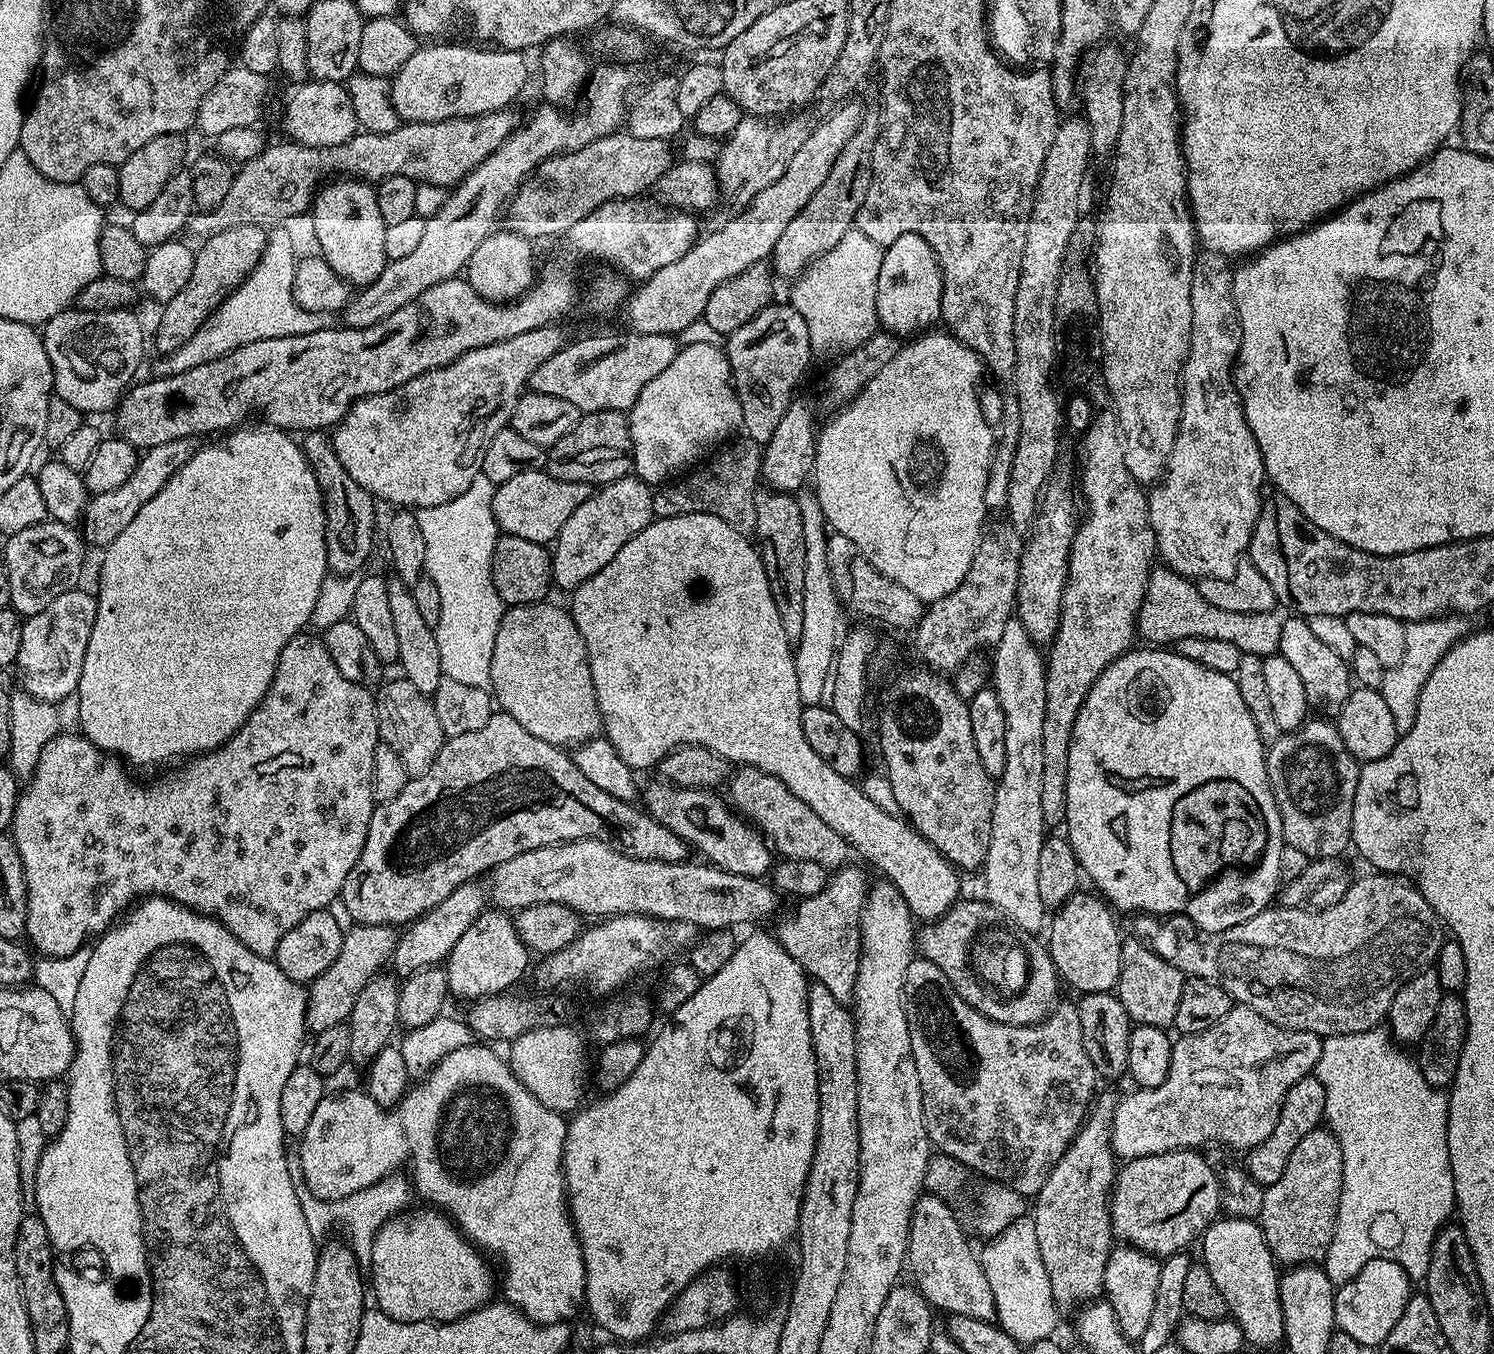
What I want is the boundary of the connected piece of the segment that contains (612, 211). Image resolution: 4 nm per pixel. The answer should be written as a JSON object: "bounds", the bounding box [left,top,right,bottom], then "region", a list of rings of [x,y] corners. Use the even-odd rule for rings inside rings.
{"bounds":[562,198,698,282],"region":[[[617,198],[598,206],[582,222],[570,226],[562,240],[568,243],[572,252],[580,256],[593,256],[613,264],[613,269],[636,282],[643,282],[653,276],[662,266],[678,262],[698,239],[695,215],[684,210],[669,210],[659,203],[647,204],[644,198]]]}

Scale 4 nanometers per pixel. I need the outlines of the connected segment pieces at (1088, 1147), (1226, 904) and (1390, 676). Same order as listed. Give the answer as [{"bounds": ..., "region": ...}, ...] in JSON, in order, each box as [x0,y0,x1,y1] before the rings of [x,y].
[{"bounds":[1032,1092,1118,1310],"region":[[[1103,1092],[1093,1099],[1072,1145],[1062,1154],[1058,1166],[1050,1170],[1046,1186],[1034,1197],[1036,1217],[1032,1228],[1036,1231],[1034,1244],[1038,1248],[1038,1262],[1046,1266],[1050,1290],[1060,1310],[1076,1310],[1101,1299],[1106,1262],[1114,1247],[1110,1193],[1118,1171],[1118,1157],[1112,1151],[1112,1123],[1118,1096]]]},{"bounds":[1064,646,1284,933],"region":[[[1139,646],[1133,647],[1131,650],[1119,656],[1112,664],[1106,666],[1106,670],[1102,670],[1102,674],[1094,682],[1094,686],[1090,688],[1090,694],[1086,694],[1086,702],[1082,702],[1082,710],[1078,710],[1078,718],[1074,718],[1074,730],[1070,734],[1070,766],[1066,774],[1066,814],[1064,815],[1064,824],[1066,831],[1066,839],[1068,845],[1074,850],[1074,854],[1078,858],[1083,875],[1088,876],[1096,883],[1095,891],[1113,909],[1128,912],[1127,914],[1151,914],[1158,917],[1189,916],[1193,925],[1201,933],[1221,932],[1230,926],[1238,926],[1242,922],[1246,922],[1250,918],[1254,918],[1259,912],[1264,911],[1273,903],[1274,897],[1278,892],[1278,885],[1281,883],[1278,874],[1278,854],[1282,854],[1284,849],[1284,831],[1282,830],[1282,818],[1280,811],[1276,805],[1276,799],[1272,793],[1272,787],[1268,781],[1266,774],[1266,745],[1264,740],[1258,734],[1258,726],[1254,726],[1254,718],[1250,718],[1250,710],[1246,710],[1246,702],[1242,702],[1242,694],[1238,694],[1238,686],[1235,679],[1229,673],[1219,672],[1218,670],[1210,670],[1206,666],[1202,666],[1198,662],[1194,662],[1190,658],[1186,658],[1175,650],[1169,650],[1164,646]]]},{"bounds":[1379,614,1470,734],"region":[[[1449,614],[1447,616],[1436,616],[1432,620],[1413,620],[1405,623],[1406,630],[1406,654],[1402,654],[1402,662],[1398,666],[1387,669],[1382,678],[1382,686],[1379,692],[1382,698],[1386,698],[1386,706],[1390,714],[1394,714],[1394,726],[1397,733],[1403,734],[1414,726],[1414,718],[1418,710],[1418,698],[1422,694],[1422,686],[1426,686],[1426,678],[1438,666],[1438,662],[1457,640],[1463,640],[1469,635],[1470,627],[1463,615]]]}]

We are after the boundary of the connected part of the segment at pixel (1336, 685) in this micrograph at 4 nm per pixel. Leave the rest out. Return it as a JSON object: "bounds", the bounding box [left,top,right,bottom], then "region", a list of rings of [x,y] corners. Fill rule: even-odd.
{"bounds":[1279,614,1354,718],"region":[[[1299,614],[1289,615],[1282,626],[1279,656],[1286,658],[1294,671],[1302,677],[1302,686],[1306,689],[1308,707],[1313,713],[1324,718],[1339,716],[1346,698],[1352,693],[1354,677],[1350,671],[1349,661],[1338,658],[1318,637],[1310,631],[1307,619]],[[1290,617],[1290,618],[1289,618]]]}

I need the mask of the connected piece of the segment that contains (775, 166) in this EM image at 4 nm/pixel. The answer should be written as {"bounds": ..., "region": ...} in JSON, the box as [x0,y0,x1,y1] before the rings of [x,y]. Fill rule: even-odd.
{"bounds":[714,114,813,210],"region":[[[792,114],[779,122],[772,118],[741,115],[736,129],[721,143],[714,163],[719,199],[736,208],[732,210],[747,208],[754,197],[766,190],[766,186],[782,178],[790,158],[798,154],[802,142],[810,138],[813,130],[807,118],[800,115],[804,114]]]}

